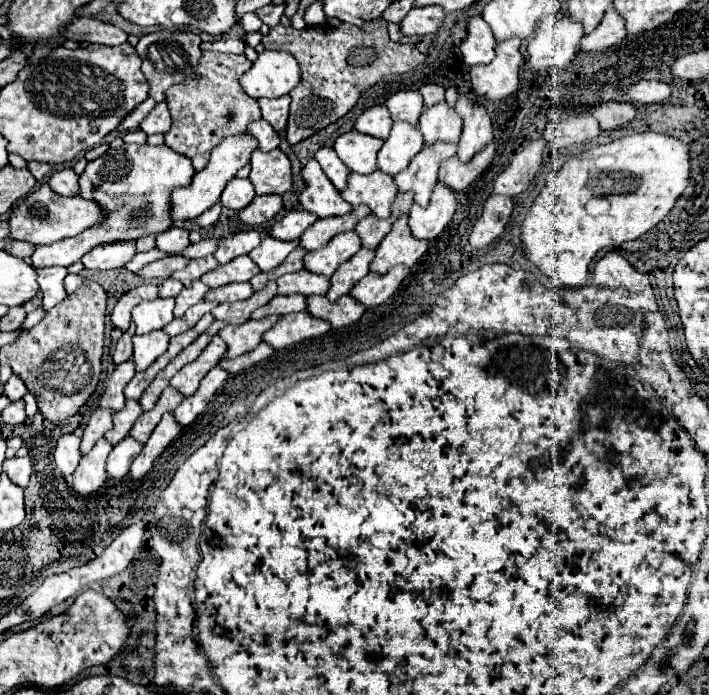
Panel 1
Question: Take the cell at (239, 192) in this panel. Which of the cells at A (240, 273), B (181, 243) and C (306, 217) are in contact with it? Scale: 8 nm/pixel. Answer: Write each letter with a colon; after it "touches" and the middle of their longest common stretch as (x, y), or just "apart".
A: apart
B: apart
C: apart

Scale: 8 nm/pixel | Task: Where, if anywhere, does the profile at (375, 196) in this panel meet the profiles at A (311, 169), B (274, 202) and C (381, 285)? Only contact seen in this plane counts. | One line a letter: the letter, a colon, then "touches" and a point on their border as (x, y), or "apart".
A: touches (345, 200)
B: apart
C: apart

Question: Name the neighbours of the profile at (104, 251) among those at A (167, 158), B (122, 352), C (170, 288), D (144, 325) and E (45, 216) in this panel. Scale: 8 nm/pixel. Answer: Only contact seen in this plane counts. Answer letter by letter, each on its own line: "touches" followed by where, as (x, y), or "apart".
A: touches (107, 243)
B: apart
C: apart
D: apart
E: apart

